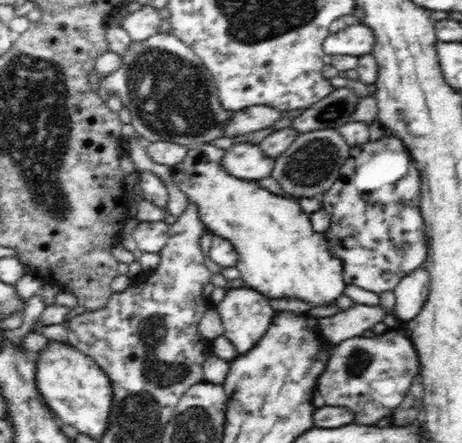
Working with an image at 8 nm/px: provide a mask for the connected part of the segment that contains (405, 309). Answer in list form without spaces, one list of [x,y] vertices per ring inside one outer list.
[[[424,265],[410,272],[408,276],[402,277],[393,291],[396,295],[396,303],[392,310],[392,314],[401,324],[410,322],[414,320],[414,316],[418,316],[429,296],[429,288],[430,277]]]

